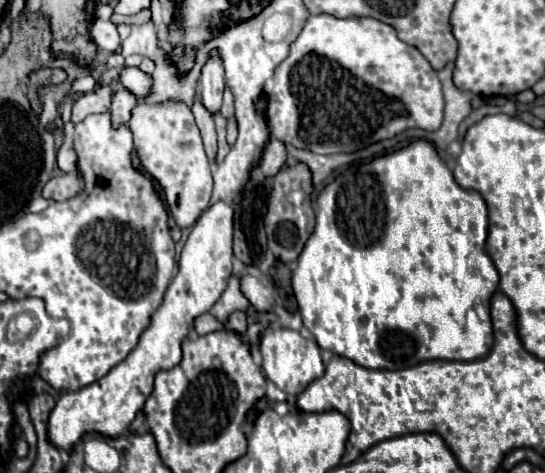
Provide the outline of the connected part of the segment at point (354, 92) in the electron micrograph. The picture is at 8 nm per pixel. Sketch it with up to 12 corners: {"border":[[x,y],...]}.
{"border":[[311,16],[275,70],[271,136],[357,152],[443,120],[389,24]]}

